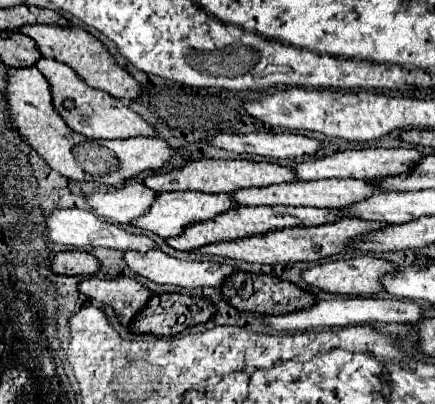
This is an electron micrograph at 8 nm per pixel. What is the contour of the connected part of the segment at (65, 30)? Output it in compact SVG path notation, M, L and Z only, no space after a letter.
M31 23L31 25L23 25L19 29L19 33L35 39L41 57L49 57L49 59L69 65L93 89L101 89L117 99L135 99L141 93L139 83L113 61L107 47L81 27L59 27L59 25Z

